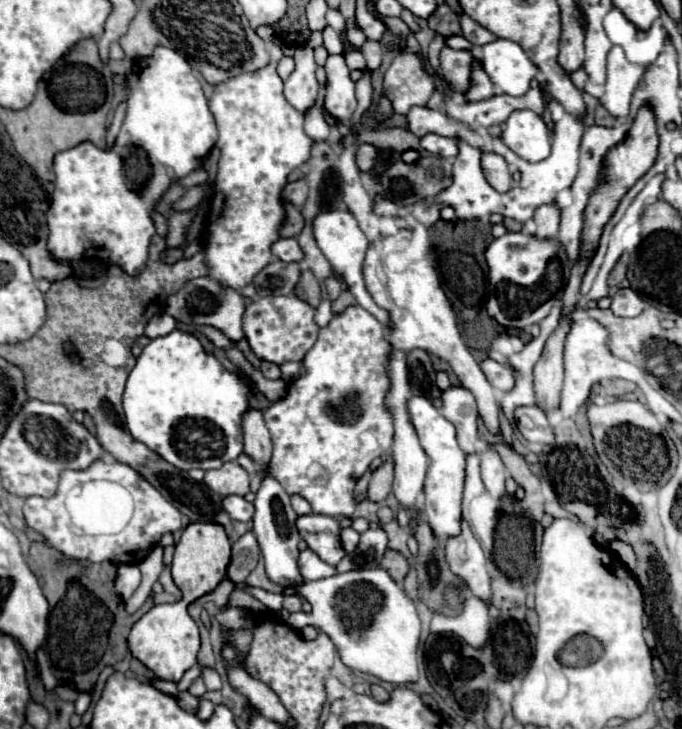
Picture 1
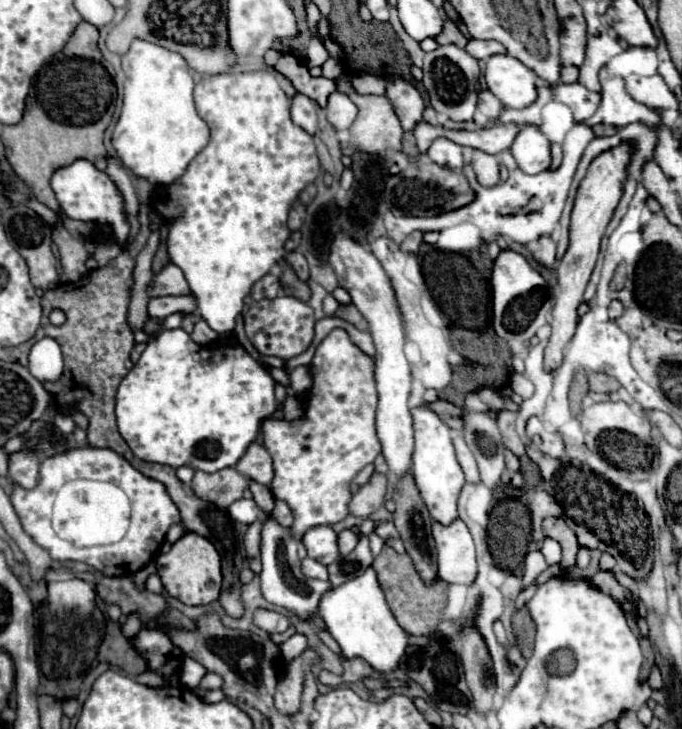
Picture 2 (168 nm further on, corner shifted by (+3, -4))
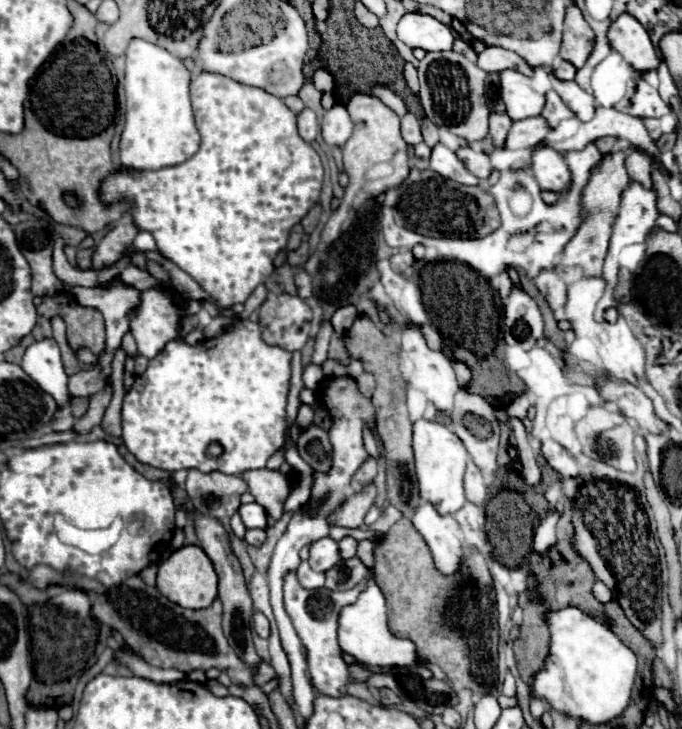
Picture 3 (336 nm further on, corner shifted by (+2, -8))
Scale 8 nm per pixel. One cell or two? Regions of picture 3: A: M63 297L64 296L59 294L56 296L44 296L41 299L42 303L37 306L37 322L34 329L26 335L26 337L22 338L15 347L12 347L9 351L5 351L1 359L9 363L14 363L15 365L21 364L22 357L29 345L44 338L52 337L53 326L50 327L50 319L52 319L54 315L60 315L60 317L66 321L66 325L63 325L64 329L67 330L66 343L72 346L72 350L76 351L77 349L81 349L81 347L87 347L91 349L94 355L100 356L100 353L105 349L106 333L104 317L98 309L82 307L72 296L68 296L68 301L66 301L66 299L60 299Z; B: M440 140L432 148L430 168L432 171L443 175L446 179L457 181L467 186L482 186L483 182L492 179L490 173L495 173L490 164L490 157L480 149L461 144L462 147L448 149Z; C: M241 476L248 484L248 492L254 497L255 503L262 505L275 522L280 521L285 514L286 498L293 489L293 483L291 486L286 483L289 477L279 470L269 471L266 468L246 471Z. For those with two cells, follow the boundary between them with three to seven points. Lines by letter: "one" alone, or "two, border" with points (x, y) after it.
A: one
B: two, border (454, 148), (457, 158), (482, 182)
C: one

